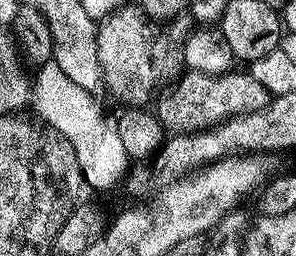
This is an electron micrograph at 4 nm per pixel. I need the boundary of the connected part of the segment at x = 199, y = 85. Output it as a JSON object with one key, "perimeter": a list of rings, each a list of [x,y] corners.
{"perimeter":[[[231,70],[223,76],[200,74],[187,71],[178,77],[174,88],[156,107],[156,115],[163,129],[170,134],[189,134],[204,132],[210,128],[233,120],[237,116],[244,116],[253,107],[256,100],[257,84],[249,71]]]}

